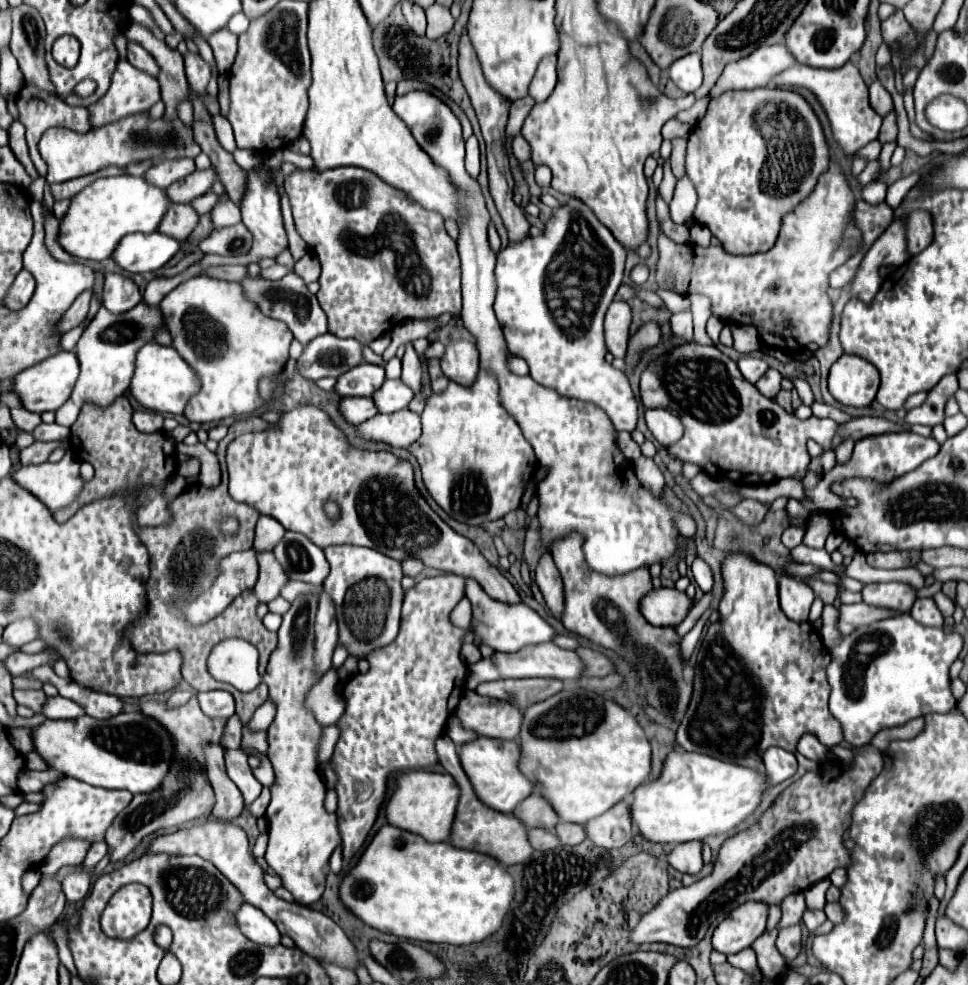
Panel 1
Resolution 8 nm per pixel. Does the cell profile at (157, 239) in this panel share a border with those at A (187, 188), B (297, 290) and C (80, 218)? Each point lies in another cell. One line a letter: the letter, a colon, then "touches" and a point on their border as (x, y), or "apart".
A: apart
B: apart
C: touches (131, 233)

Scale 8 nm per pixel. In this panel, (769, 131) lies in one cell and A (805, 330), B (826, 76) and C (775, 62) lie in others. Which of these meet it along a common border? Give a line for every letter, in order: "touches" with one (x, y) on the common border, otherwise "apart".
A: touches (781, 221)
B: touches (781, 86)
C: touches (740, 89)

